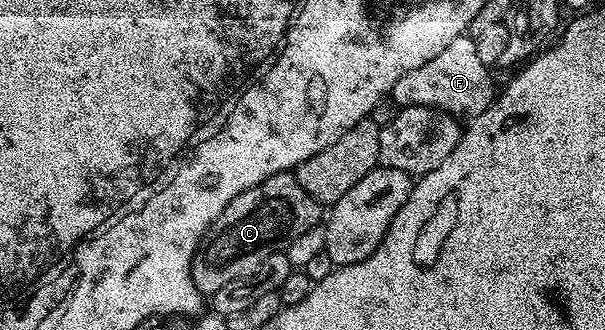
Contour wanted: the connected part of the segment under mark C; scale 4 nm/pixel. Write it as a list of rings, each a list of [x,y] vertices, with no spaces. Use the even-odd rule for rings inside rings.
[[[282,171],[253,185],[253,189],[245,189],[245,193],[233,197],[233,201],[225,205],[221,217],[217,217],[217,221],[213,221],[211,228],[203,234],[203,240],[199,242],[199,248],[195,250],[195,256],[191,262],[193,285],[197,285],[202,295],[211,297],[222,287],[227,287],[238,279],[250,280],[255,270],[265,261],[265,257],[286,252],[287,246],[297,241],[297,237],[301,237],[305,229],[320,226],[319,211],[321,211],[321,204],[309,193],[305,193],[305,189],[301,189],[301,185],[291,171]]]

